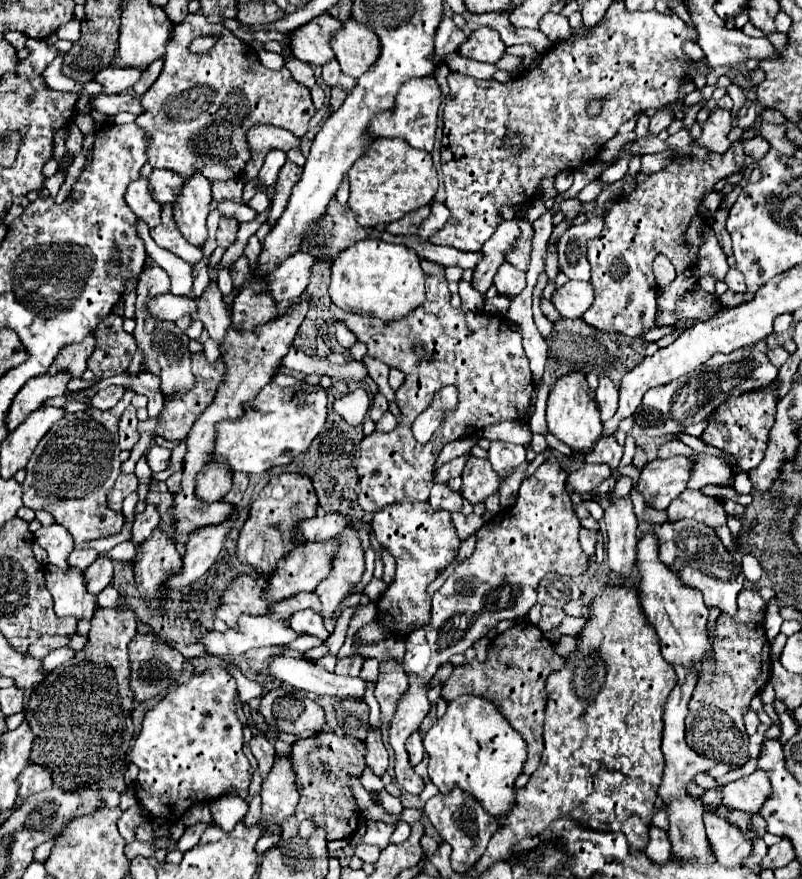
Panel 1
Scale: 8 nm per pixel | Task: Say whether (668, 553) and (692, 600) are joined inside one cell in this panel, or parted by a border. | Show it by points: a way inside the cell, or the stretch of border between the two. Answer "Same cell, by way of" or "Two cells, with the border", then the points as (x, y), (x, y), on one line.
Two cells, with the border (638, 541), (648, 533), (653, 534), (657, 538), (659, 560), (669, 570), (678, 574), (682, 585), (700, 590), (703, 593), (707, 608), (710, 609)

